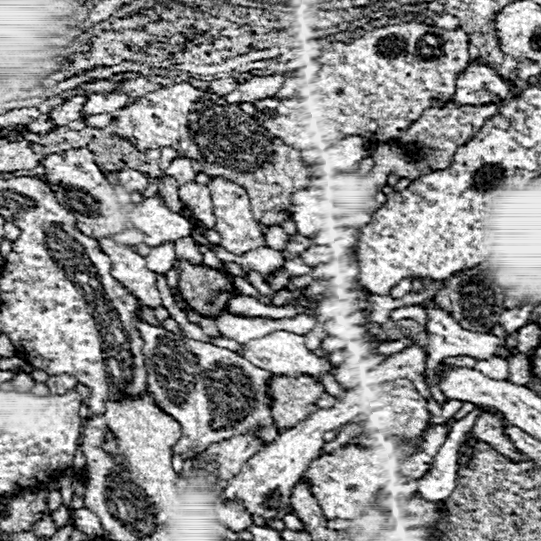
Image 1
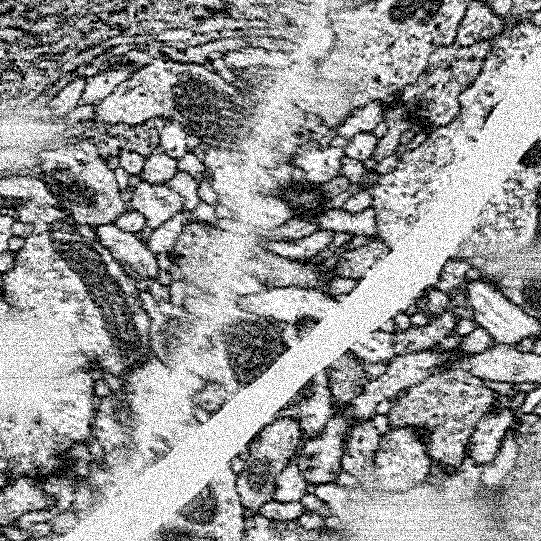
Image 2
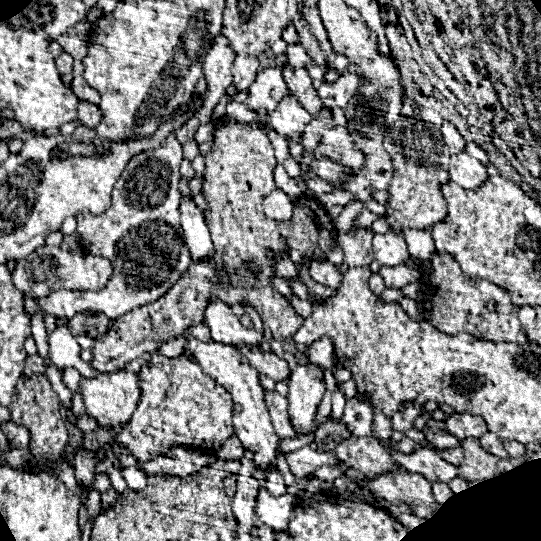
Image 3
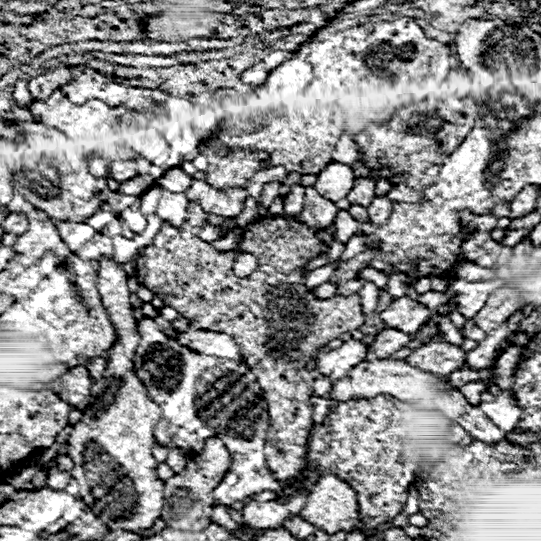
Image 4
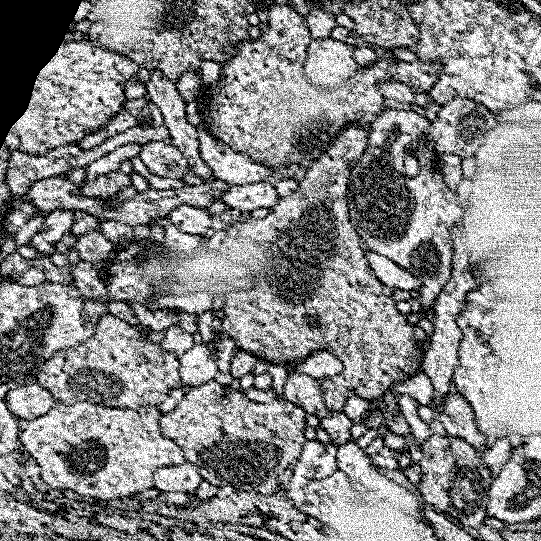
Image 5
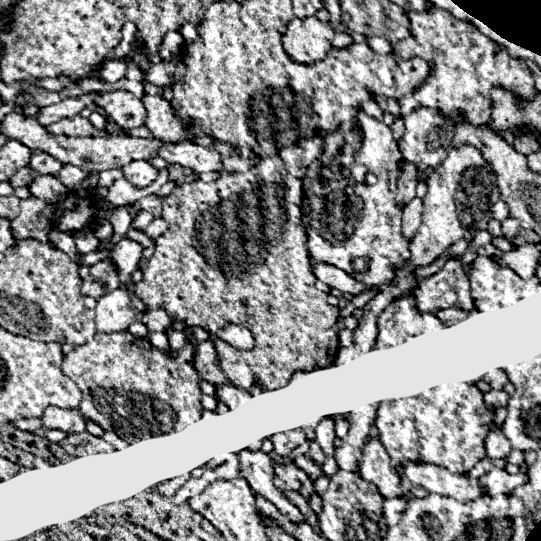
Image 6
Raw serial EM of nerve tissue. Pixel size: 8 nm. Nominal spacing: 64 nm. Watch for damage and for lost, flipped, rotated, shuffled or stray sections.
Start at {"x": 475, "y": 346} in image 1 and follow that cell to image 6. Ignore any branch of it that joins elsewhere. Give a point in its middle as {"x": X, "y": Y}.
{"x": 140, "y": 173}

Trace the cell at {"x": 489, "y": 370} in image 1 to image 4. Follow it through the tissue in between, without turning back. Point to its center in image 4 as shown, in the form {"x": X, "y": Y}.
{"x": 482, "y": 357}

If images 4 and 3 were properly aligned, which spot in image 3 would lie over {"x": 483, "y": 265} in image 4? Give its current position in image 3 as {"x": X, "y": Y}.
{"x": 389, "y": 417}

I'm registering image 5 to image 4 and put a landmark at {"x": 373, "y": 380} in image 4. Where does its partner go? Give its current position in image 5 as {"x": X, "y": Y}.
{"x": 240, "y": 166}

